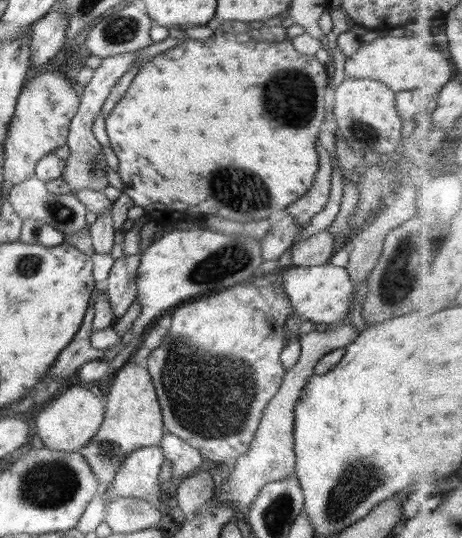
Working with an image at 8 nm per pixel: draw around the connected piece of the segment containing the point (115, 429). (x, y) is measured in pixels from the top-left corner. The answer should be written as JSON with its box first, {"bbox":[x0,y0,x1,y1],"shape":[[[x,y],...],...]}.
{"bbox":[80,364,164,491],"shape":[[[126,364],[114,378],[106,396],[106,413],[96,436],[80,453],[93,470],[100,489],[108,491],[126,455],[137,448],[160,446],[164,430],[161,406],[150,373],[143,366]]]}

